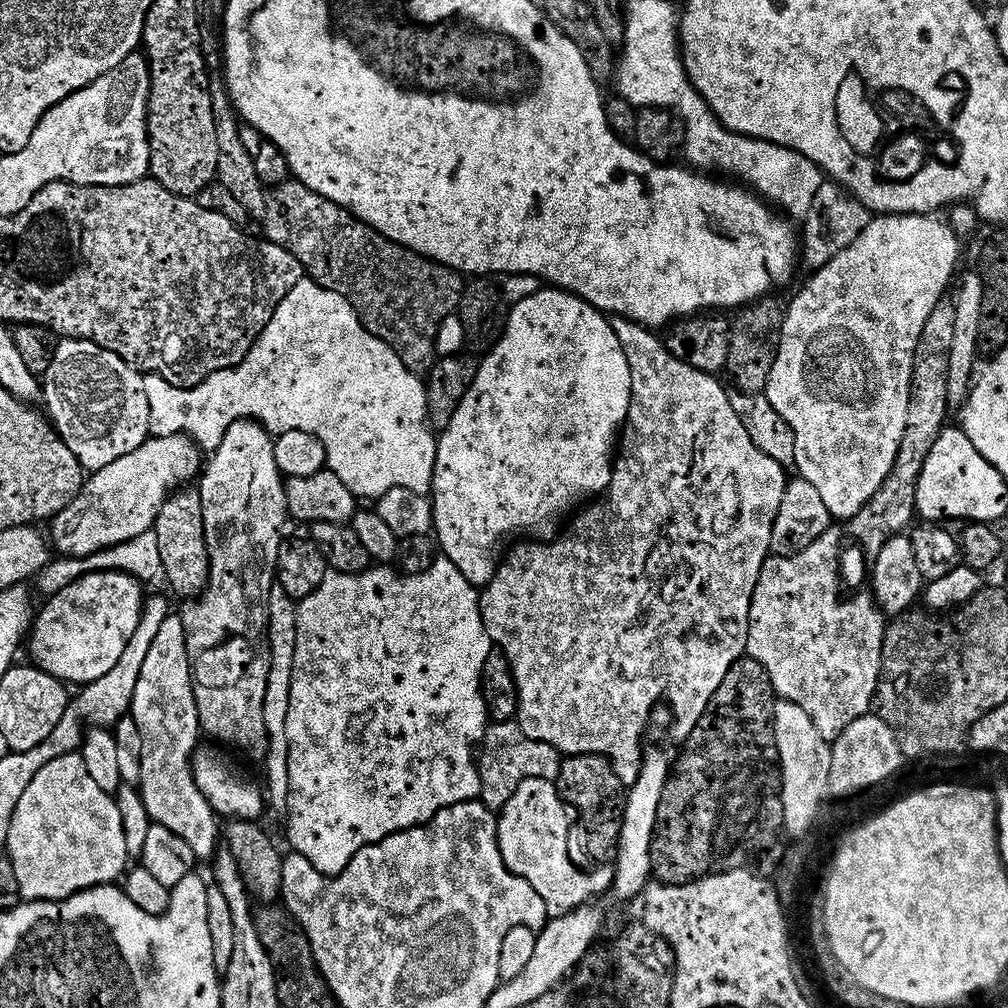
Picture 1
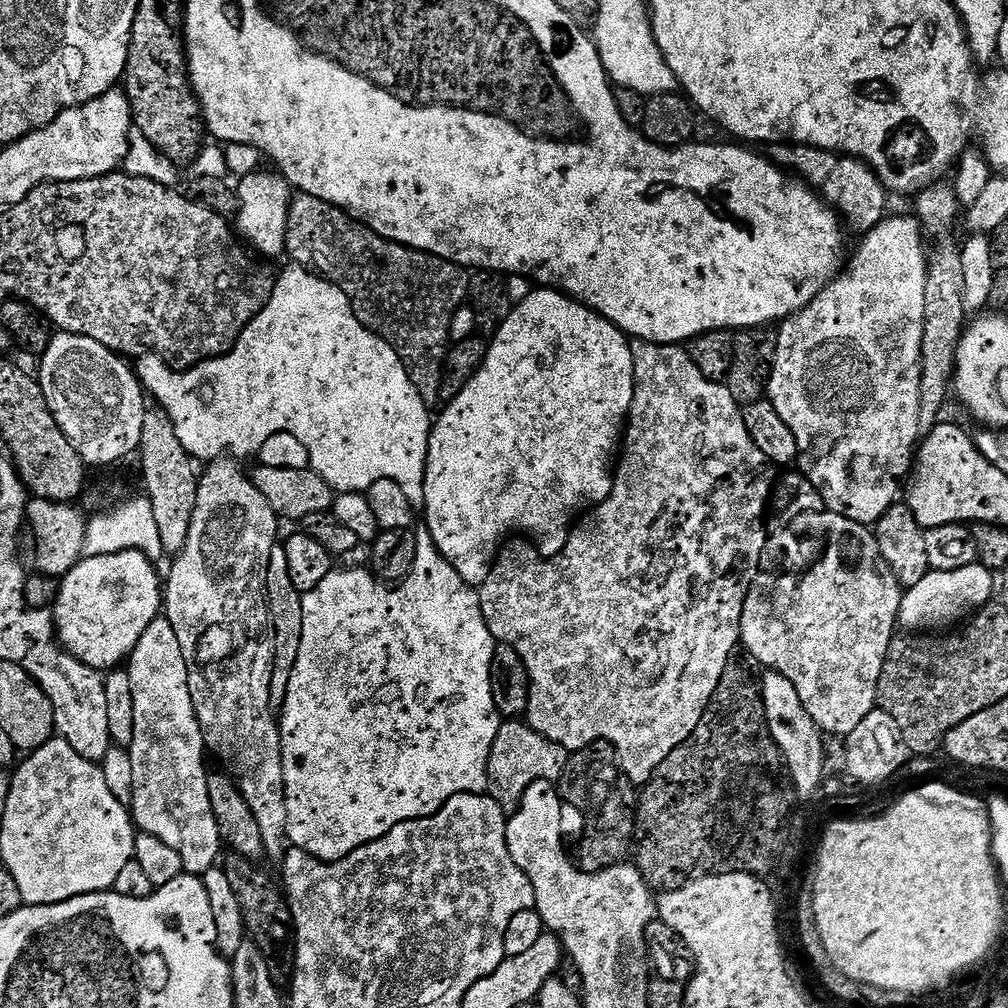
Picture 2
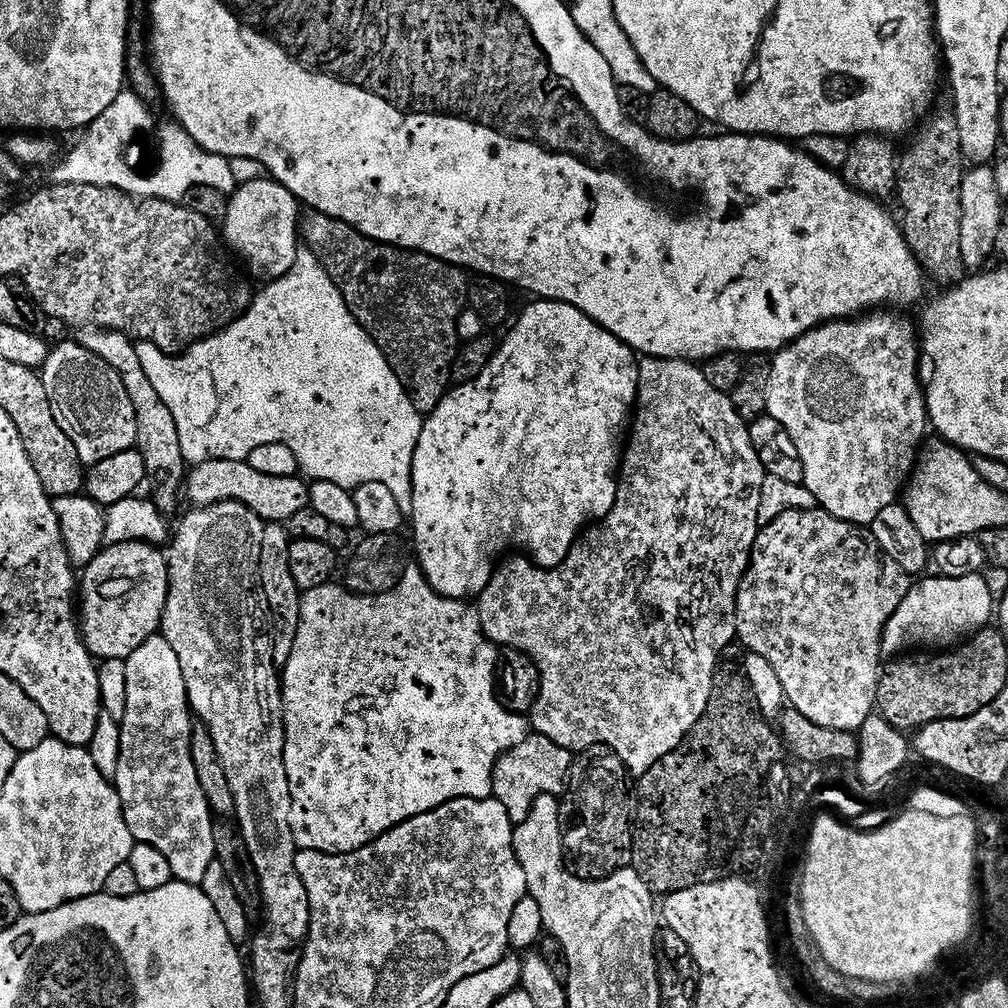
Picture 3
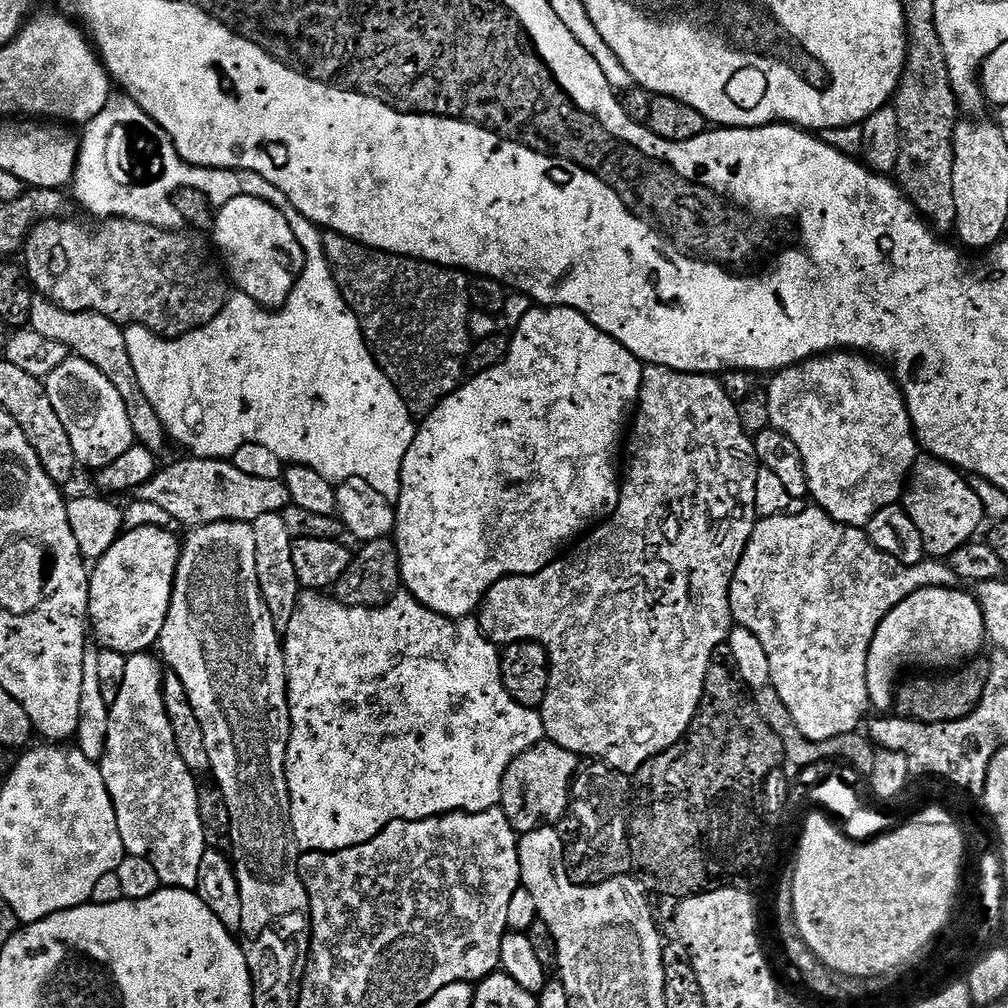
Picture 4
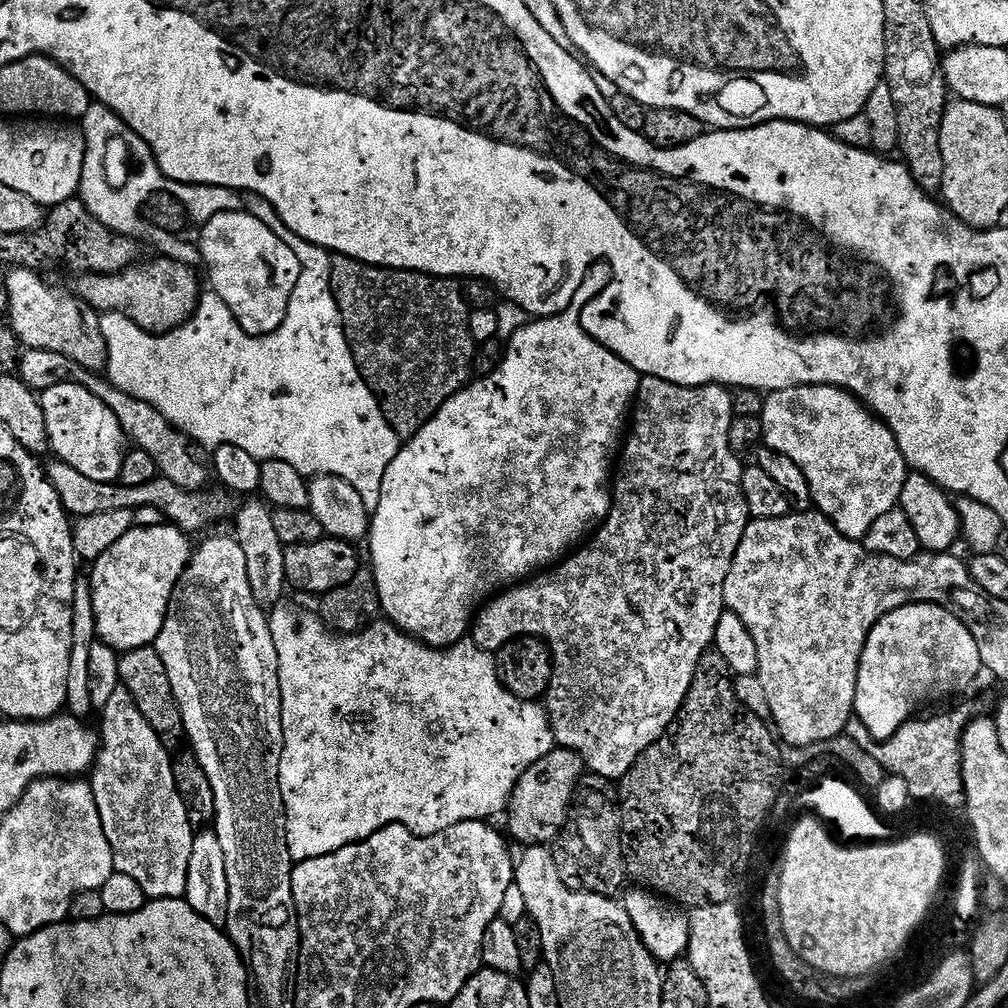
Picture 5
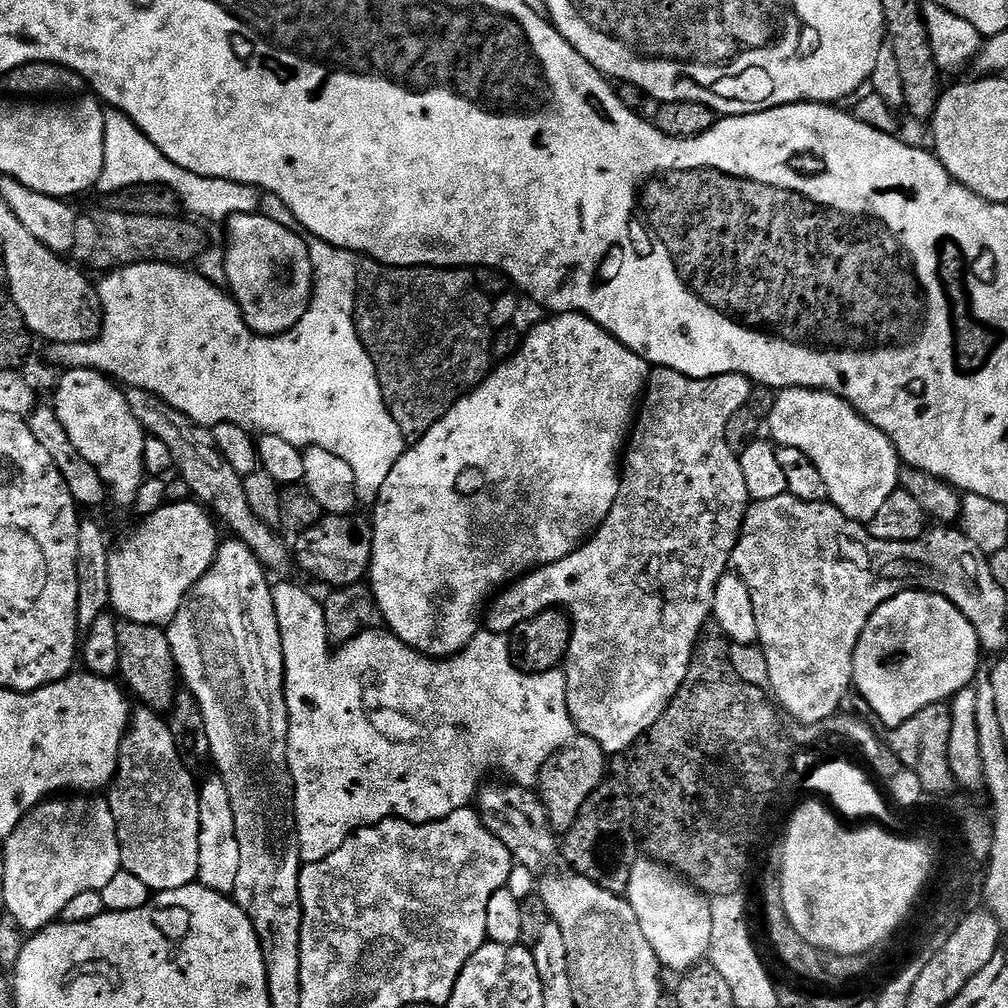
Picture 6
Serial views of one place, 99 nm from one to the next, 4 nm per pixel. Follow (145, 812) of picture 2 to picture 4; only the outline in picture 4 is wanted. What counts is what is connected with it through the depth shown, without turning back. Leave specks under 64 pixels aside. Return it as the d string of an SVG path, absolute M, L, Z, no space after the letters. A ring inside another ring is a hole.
M135 652L126 662L126 678L122 678L122 690L110 705L110 734L104 756L98 762L100 773L110 790L114 810L118 818L118 834L122 834L124 851L127 855L146 858L158 870L161 883L171 888L199 889L199 867L206 849L206 837L200 817L200 788L197 777L182 762L178 754L178 742L174 742L174 729L167 716L163 700L165 673L155 655Z

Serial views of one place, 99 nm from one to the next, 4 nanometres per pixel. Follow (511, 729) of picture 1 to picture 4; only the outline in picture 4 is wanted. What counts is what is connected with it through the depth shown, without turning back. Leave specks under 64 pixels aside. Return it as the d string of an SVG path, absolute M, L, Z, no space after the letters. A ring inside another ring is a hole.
M547 738L540 741L540 743L536 744L530 750L526 750L522 754L518 754L518 758L514 758L514 762L510 762L510 766L506 770L506 774L502 778L502 794L500 795L499 807L503 808L504 813L506 814L506 818L510 822L510 826L517 832L517 834L523 834L529 832L530 830L534 830L535 828L545 827L549 822L556 822L552 820L560 820L569 815L570 812L570 797L572 794L572 781L576 779L576 774L578 771L578 757L575 756L570 750L566 750L562 746L558 746L554 743L553 740L549 740Z

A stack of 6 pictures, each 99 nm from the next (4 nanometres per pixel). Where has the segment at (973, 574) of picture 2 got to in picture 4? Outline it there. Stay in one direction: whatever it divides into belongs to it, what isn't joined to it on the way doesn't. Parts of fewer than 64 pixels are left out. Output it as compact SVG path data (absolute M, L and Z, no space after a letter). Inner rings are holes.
M919 588L910 594L878 626L874 634L874 642L870 642L870 654L866 662L866 686L868 687L868 703L873 709L884 712L893 707L894 693L901 679L900 672L907 668L916 670L952 670L965 662L971 661L980 652L980 647L986 644L984 630L984 615L980 602L971 591L963 592L960 588Z

